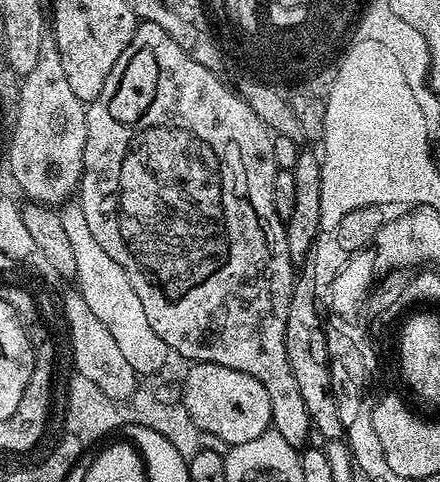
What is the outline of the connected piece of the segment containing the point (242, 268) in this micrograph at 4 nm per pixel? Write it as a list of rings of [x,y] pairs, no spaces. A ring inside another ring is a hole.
[[[140,23],[129,46],[121,50],[121,58],[117,58],[113,70],[109,70],[109,78],[105,78],[101,94],[97,94],[97,98],[87,104],[87,137],[83,176],[77,189],[77,207],[85,214],[85,222],[89,222],[93,238],[97,238],[97,243],[105,249],[105,254],[109,254],[109,258],[113,258],[113,262],[117,262],[117,266],[129,274],[129,282],[133,290],[137,290],[137,298],[141,298],[141,306],[145,306],[145,318],[149,318],[149,326],[153,326],[157,338],[164,340],[170,351],[181,354],[188,362],[229,366],[229,370],[241,370],[241,374],[257,378],[271,399],[271,428],[281,434],[289,446],[299,450],[307,443],[311,419],[309,410],[305,410],[305,402],[301,399],[301,390],[297,390],[297,378],[293,378],[285,346],[285,326],[297,272],[291,263],[285,222],[277,214],[273,202],[273,182],[277,171],[273,158],[273,132],[238,91],[230,88],[230,92],[221,81],[223,80],[214,72],[193,62],[188,54],[183,53],[165,30],[157,25]],[[109,88],[115,88],[115,116],[109,116]],[[109,118],[115,122],[111,124]]]

